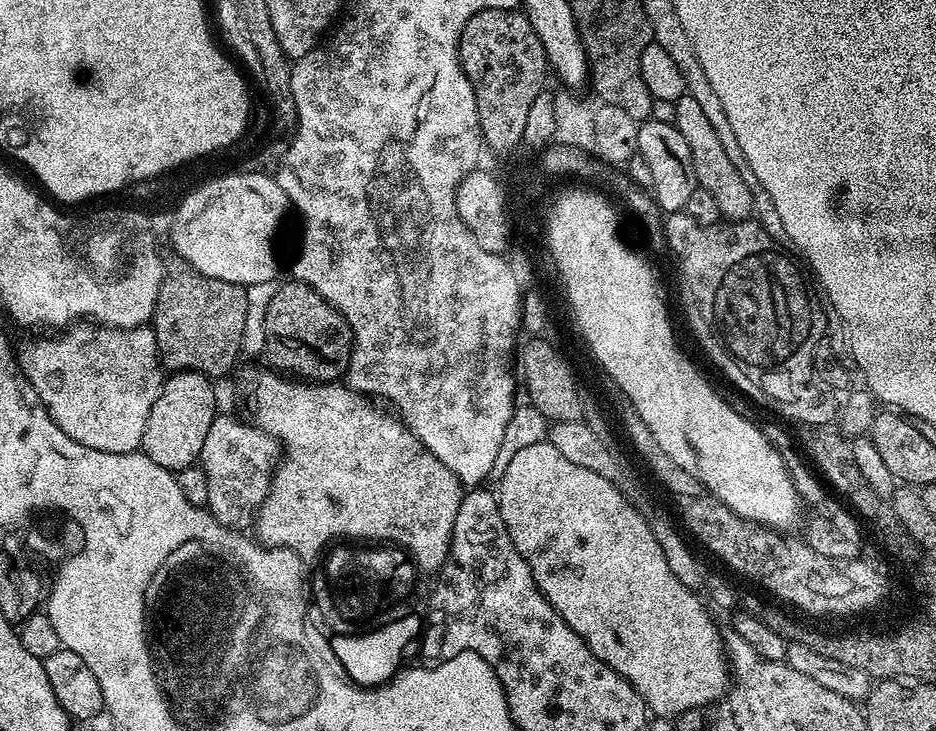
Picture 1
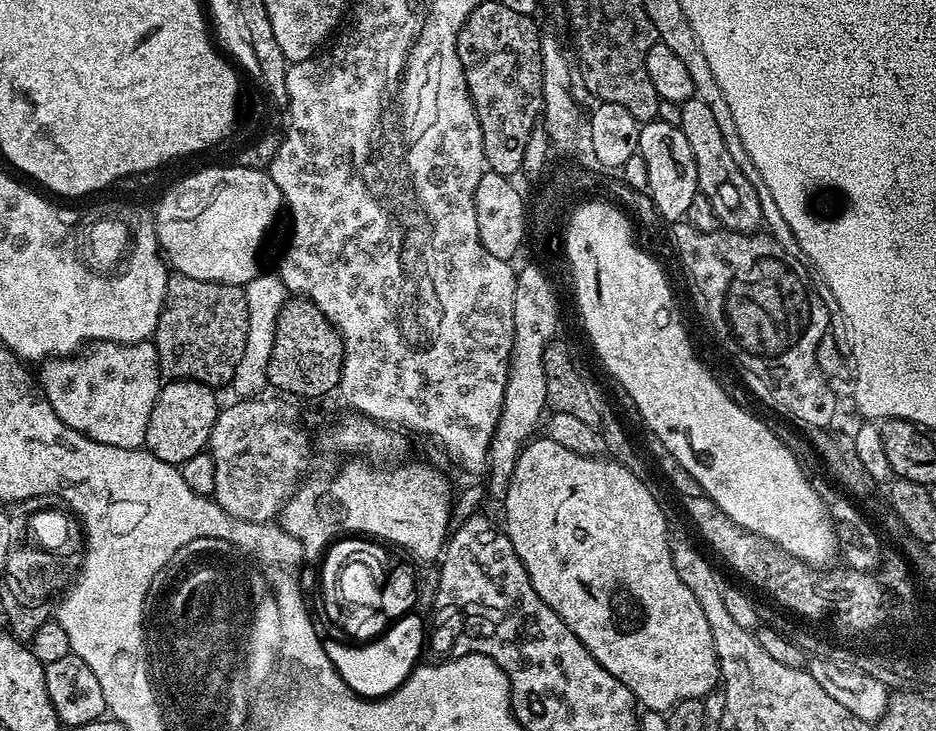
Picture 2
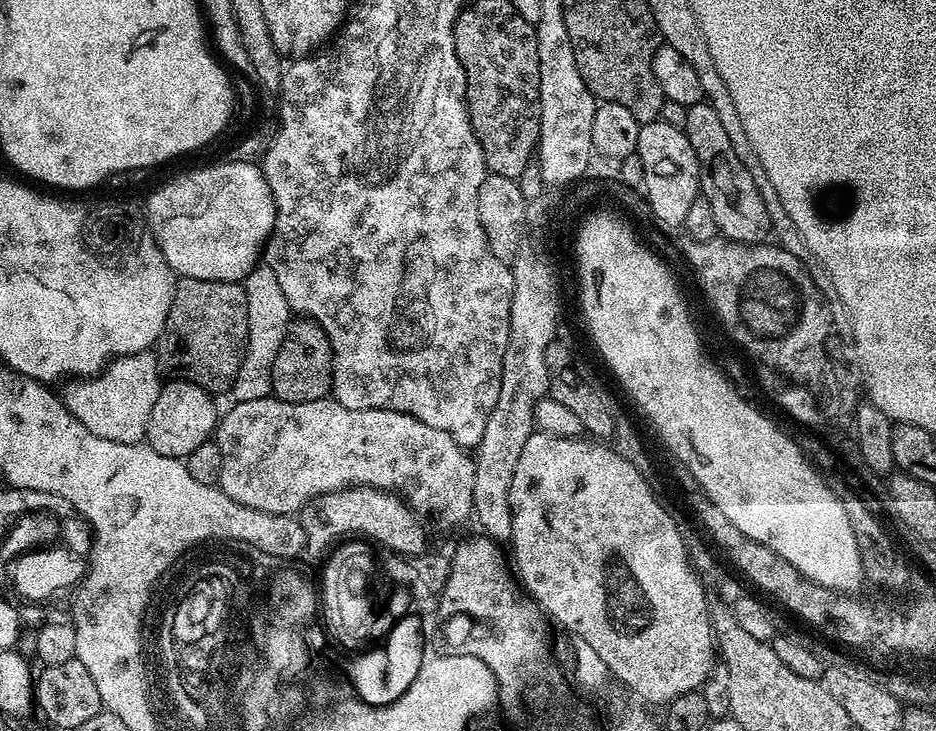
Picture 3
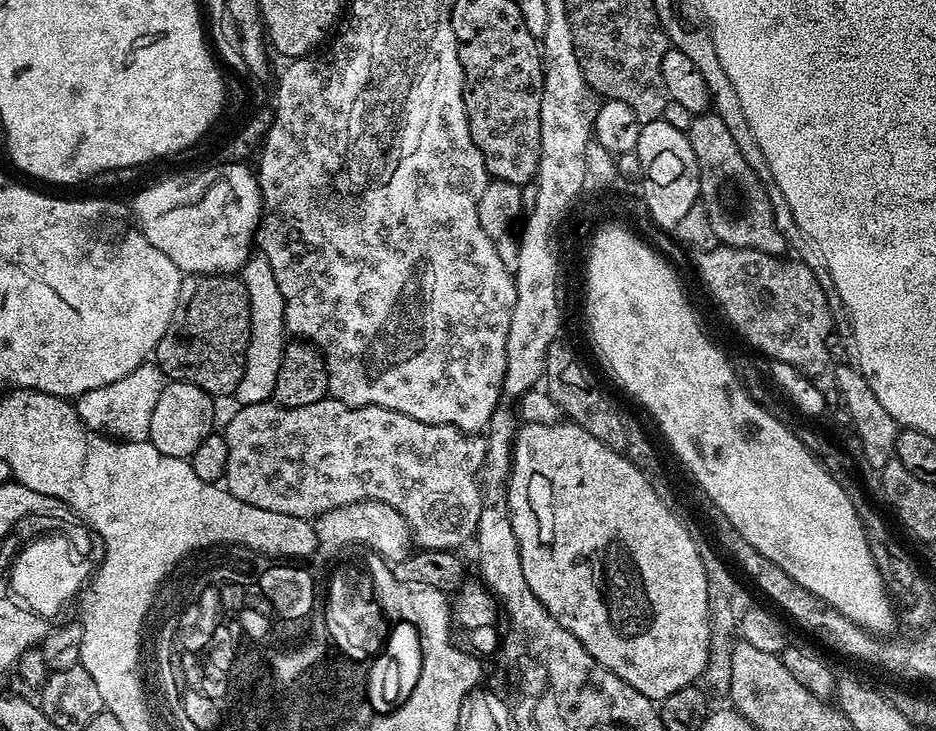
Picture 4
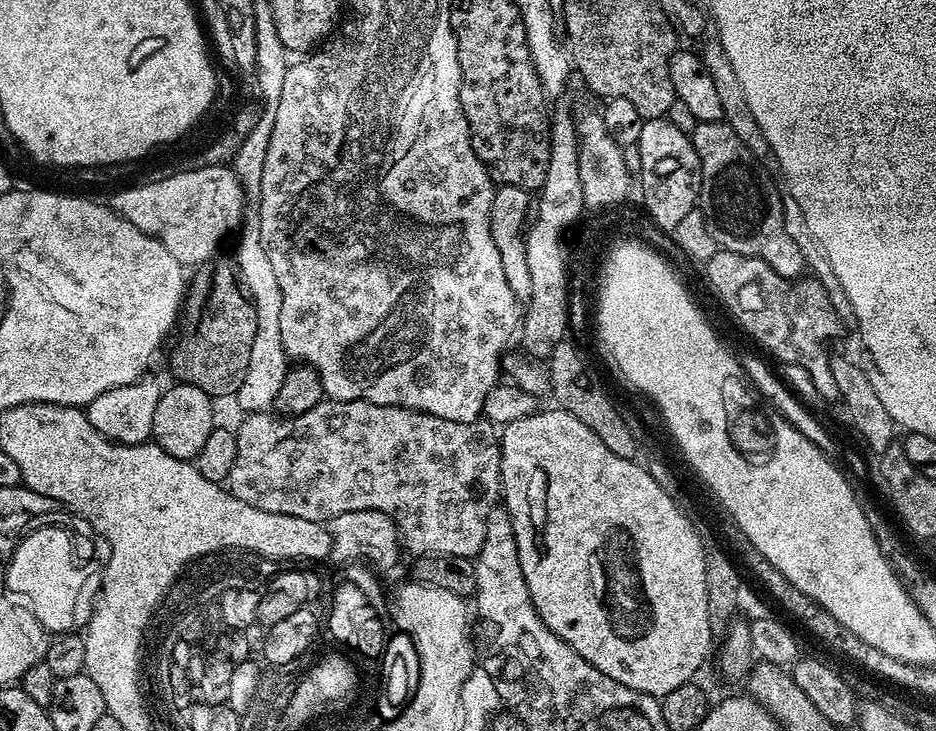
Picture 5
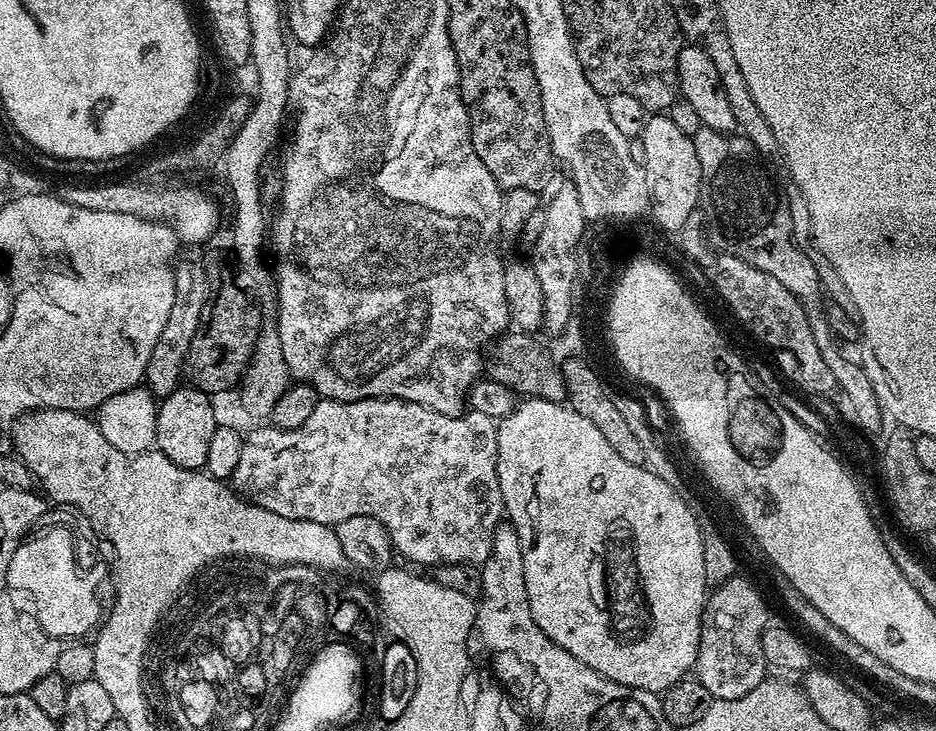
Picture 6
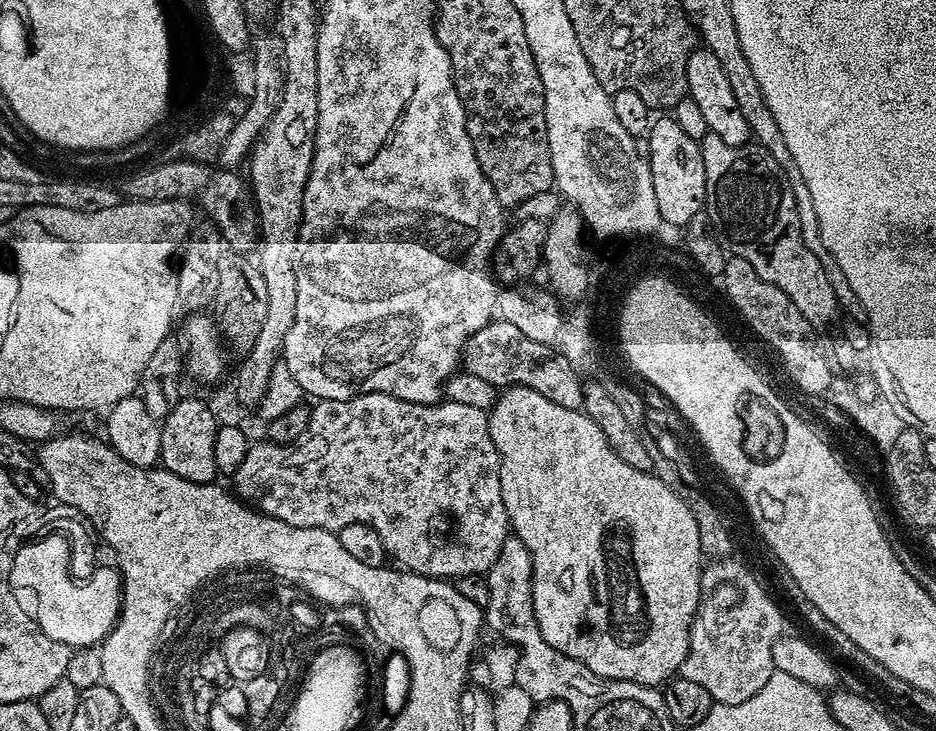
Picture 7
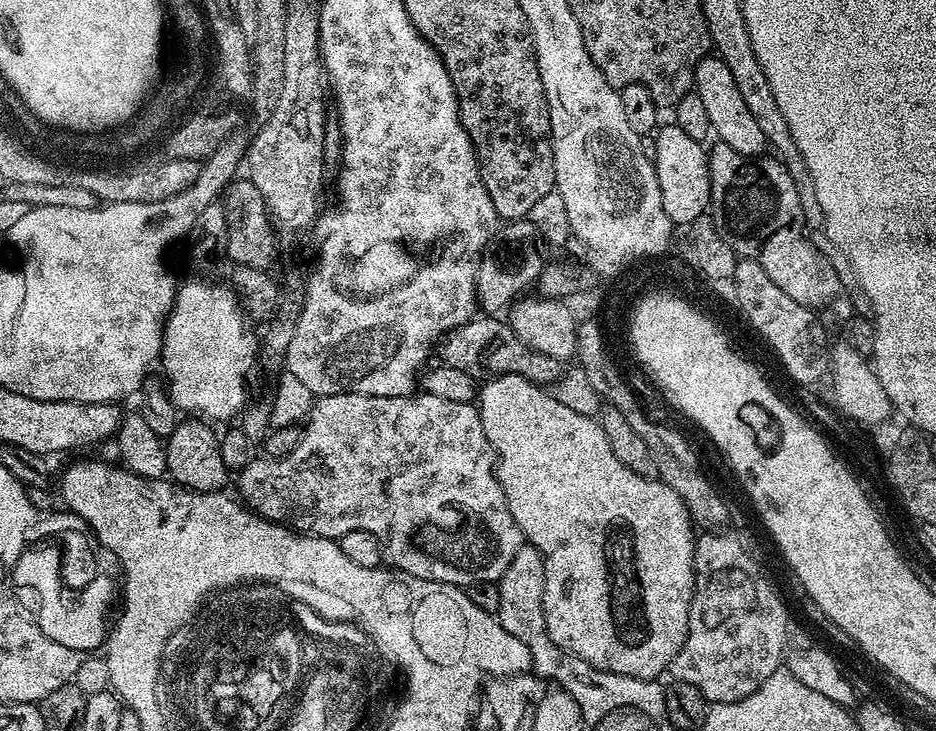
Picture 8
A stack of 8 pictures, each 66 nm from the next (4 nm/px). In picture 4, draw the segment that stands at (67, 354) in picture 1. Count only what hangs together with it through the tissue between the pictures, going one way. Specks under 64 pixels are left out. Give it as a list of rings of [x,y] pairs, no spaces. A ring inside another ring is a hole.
[[[145,362],[136,367],[126,378],[114,382],[108,388],[90,390],[75,401],[76,413],[90,430],[101,436],[115,438],[120,442],[142,442],[148,439],[150,417],[154,414],[154,405],[158,394],[162,394],[166,383],[164,371],[154,362]]]

